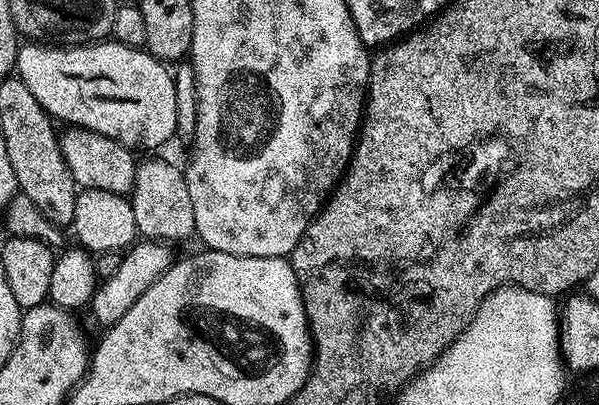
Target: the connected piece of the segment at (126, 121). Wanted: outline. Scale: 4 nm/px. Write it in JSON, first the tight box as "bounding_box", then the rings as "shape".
{"bounding_box":[16,41,180,149],"shape":[[[26,41],[19,46],[18,49],[18,62],[16,64],[16,75],[17,78],[20,78],[24,81],[24,85],[28,85],[28,89],[32,93],[32,97],[36,97],[36,101],[40,101],[40,105],[42,108],[46,110],[46,114],[53,117],[55,120],[63,119],[66,122],[66,125],[73,125],[75,128],[81,129],[83,131],[94,131],[98,135],[103,135],[104,137],[108,137],[109,139],[115,140],[122,144],[123,147],[128,147],[131,149],[137,149],[137,147],[158,147],[161,143],[166,143],[169,141],[170,138],[175,138],[176,132],[178,130],[178,120],[180,118],[180,112],[178,112],[178,91],[174,88],[174,79],[172,76],[166,72],[168,69],[167,64],[165,62],[160,61],[159,59],[155,59],[153,55],[150,54],[146,49],[139,49],[137,47],[127,47],[126,45],[117,42],[117,41],[98,41],[93,44],[94,47],[91,51],[82,51],[86,49],[79,49],[77,46],[74,45],[61,45],[62,47],[50,47],[46,51],[47,44],[42,41]]]}

